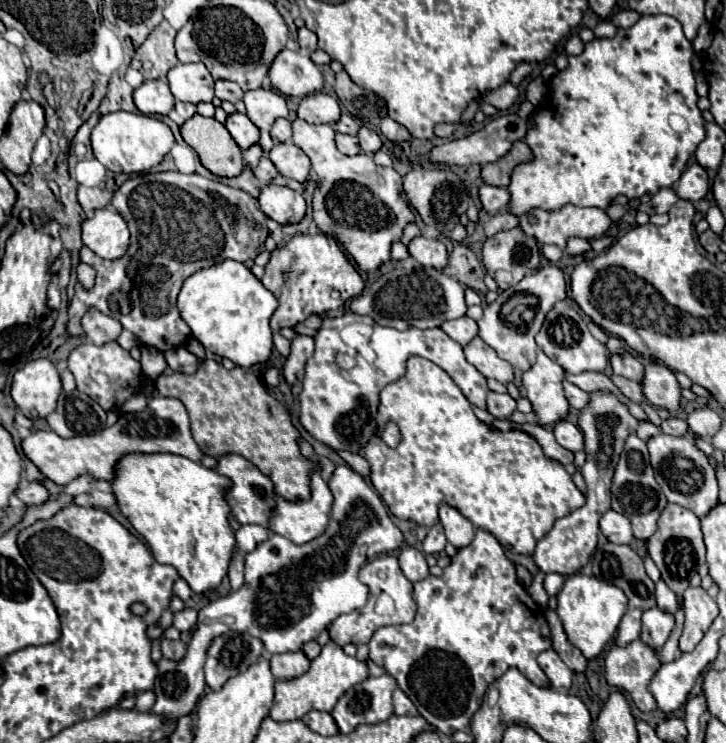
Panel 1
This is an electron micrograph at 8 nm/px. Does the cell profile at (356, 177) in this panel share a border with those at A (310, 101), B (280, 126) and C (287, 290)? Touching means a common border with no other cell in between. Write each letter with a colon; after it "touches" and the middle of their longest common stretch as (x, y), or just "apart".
A: touches (314, 124)
B: touches (292, 131)
C: touches (343, 250)

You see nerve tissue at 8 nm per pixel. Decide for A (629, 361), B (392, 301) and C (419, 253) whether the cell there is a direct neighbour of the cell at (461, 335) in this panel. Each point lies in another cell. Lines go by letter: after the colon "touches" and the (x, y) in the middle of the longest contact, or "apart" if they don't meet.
A: apart
B: touches (452, 319)
C: apart

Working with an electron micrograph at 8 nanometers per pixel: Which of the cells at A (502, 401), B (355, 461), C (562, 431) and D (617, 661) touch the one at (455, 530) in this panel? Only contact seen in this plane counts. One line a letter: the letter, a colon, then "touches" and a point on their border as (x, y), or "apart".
A: apart
B: apart
C: apart
D: apart

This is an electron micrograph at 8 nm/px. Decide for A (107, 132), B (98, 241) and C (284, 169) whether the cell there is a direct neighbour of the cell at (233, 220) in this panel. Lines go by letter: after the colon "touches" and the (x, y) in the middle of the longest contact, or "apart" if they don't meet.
A: touches (141, 173)
B: touches (129, 239)
C: apart

